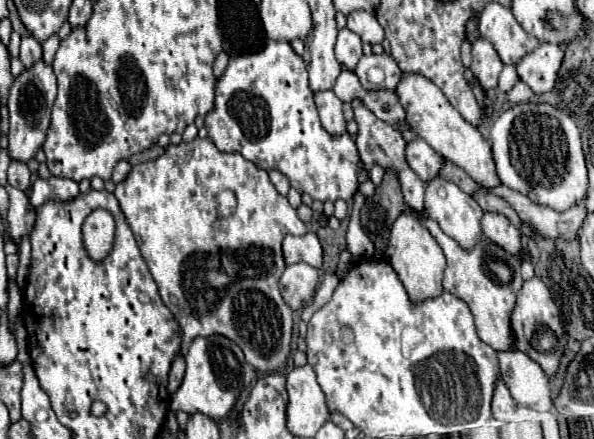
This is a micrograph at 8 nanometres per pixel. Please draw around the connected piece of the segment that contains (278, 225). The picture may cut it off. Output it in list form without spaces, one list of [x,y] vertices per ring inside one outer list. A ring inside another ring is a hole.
[[[195,138],[191,142],[181,142],[179,146],[167,146],[165,154],[159,156],[157,160],[151,160],[151,162],[143,162],[143,164],[137,164],[133,166],[131,174],[121,182],[117,184],[115,188],[115,198],[125,214],[125,220],[129,224],[129,228],[133,230],[135,234],[135,240],[141,248],[141,254],[149,266],[149,272],[159,288],[159,296],[163,300],[163,304],[171,310],[171,314],[175,316],[175,320],[179,322],[179,328],[181,328],[181,354],[185,356],[187,354],[187,348],[189,344],[193,342],[193,338],[197,336],[211,336],[211,334],[221,334],[225,338],[231,338],[245,354],[247,362],[257,370],[257,372],[277,372],[279,368],[285,368],[287,364],[287,358],[289,358],[289,352],[291,352],[291,332],[293,332],[293,310],[283,302],[281,298],[281,292],[279,292],[279,278],[285,270],[285,262],[283,262],[283,254],[281,254],[281,240],[287,236],[287,234],[305,234],[307,232],[307,226],[301,222],[301,218],[297,216],[295,208],[287,202],[285,196],[281,196],[275,186],[271,184],[267,172],[259,166],[255,166],[253,162],[247,162],[241,154],[235,154],[235,152],[221,152],[209,138],[201,140],[201,138]],[[223,190],[231,190],[237,198],[237,206],[235,206],[235,212],[229,214],[227,218],[219,218],[219,212],[217,212],[217,194],[223,192]]]

